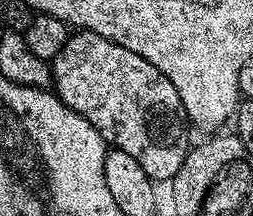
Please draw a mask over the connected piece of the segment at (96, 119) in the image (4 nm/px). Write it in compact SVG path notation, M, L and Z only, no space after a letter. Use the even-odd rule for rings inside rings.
M79 30L68 35L65 46L61 46L61 50L49 63L53 91L62 104L89 121L108 146L120 148L125 154L137 158L141 170L145 170L151 181L174 180L189 151L189 121L173 82L169 82L169 78L165 78L165 74L161 74L153 62L145 62L145 58L133 54L133 50L125 50L125 46L109 42L109 38L101 38L101 34Z

